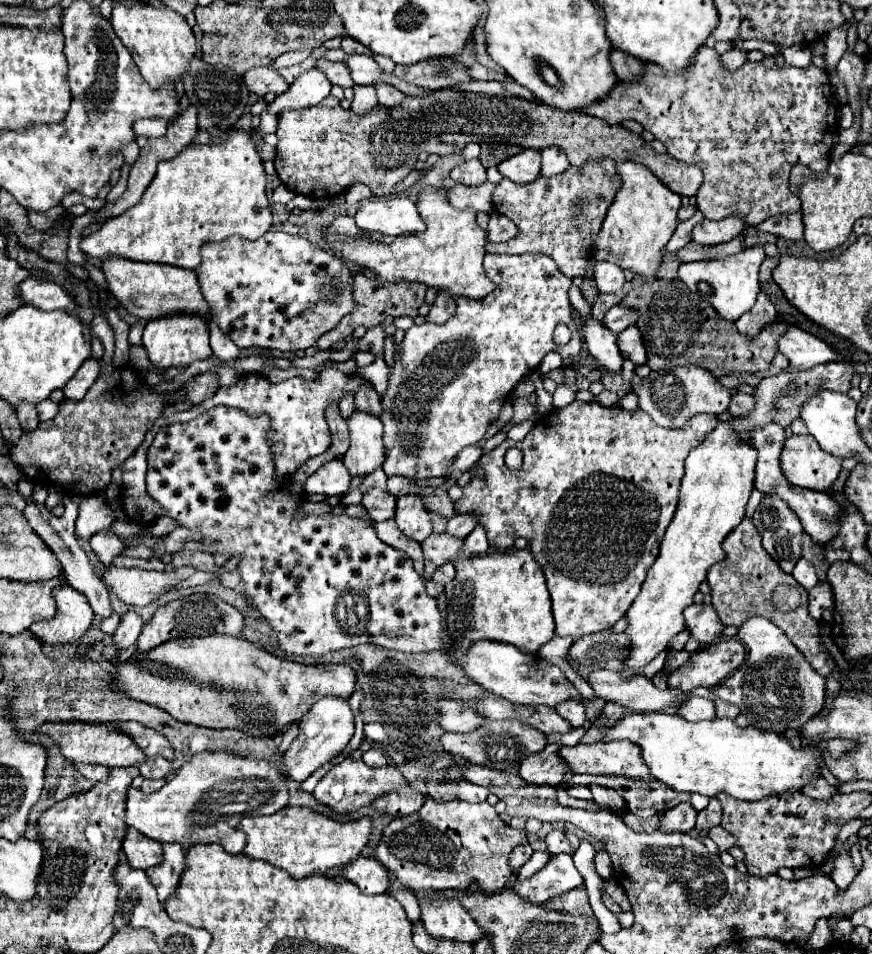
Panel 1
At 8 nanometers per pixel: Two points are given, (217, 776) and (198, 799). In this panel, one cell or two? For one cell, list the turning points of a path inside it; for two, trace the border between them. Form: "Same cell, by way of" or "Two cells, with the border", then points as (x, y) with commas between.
Same cell, by way of (199, 784)

